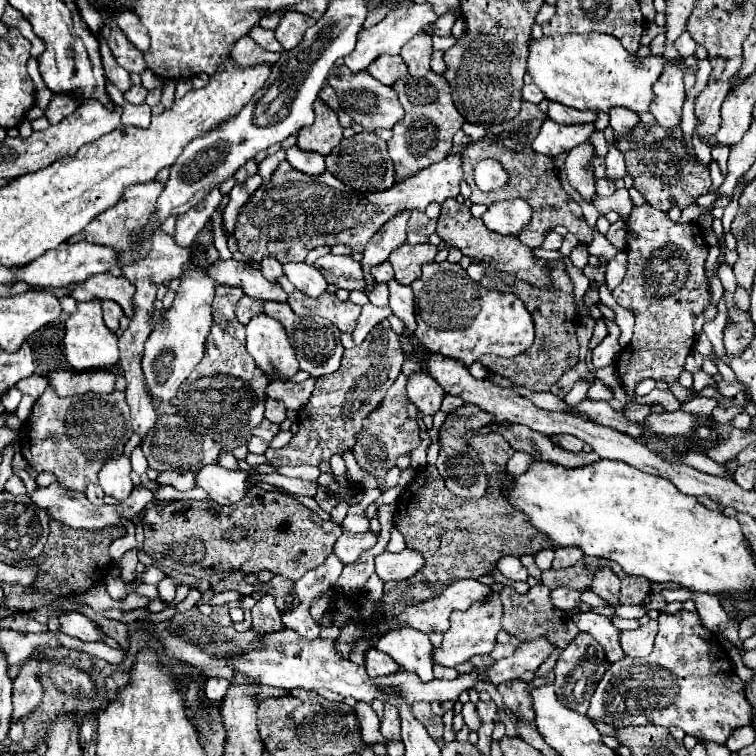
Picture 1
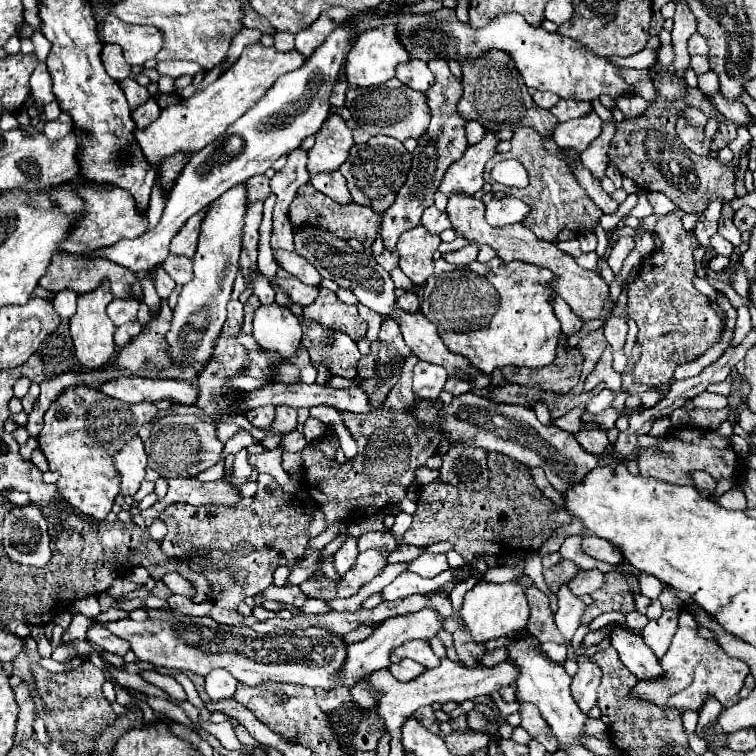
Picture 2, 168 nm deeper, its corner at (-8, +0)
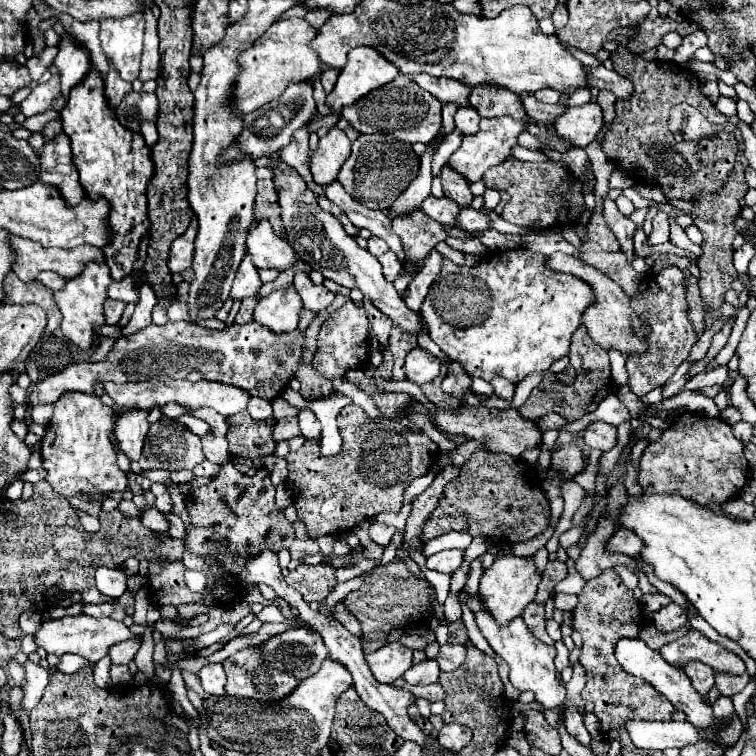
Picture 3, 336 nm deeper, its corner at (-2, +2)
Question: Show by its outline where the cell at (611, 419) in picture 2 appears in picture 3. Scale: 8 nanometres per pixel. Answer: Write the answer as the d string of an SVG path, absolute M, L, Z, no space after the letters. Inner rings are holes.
M550 413L550 415L546 415L544 419L540 419L538 421L538 431L548 431L548 429L560 429L560 427L564 427L566 425L566 421L564 421L564 417L560 417L558 413Z

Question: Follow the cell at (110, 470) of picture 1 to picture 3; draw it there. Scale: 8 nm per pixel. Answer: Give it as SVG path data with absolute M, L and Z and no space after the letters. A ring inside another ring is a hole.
M126 409L118 417L118 425L114 425L114 433L120 441L122 451L128 455L128 459L138 461L142 455L144 437L150 429L148 423L148 411L144 409Z

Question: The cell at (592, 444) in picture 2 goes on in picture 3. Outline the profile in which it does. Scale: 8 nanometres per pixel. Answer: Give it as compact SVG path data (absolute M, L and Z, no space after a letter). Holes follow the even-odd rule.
M592 423L588 425L588 429L584 431L584 443L590 449L598 449L598 451L610 451L614 445L618 445L618 433L614 425L608 423Z

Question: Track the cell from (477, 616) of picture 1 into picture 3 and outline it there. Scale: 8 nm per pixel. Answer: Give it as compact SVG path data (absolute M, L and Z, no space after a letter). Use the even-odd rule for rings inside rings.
M514 553L496 555L496 561L484 571L480 581L480 597L484 599L484 605L492 613L492 617L498 621L498 625L506 625L514 617L520 617L530 601L536 597L536 589L540 583L540 571L534 565L534 557L518 557Z

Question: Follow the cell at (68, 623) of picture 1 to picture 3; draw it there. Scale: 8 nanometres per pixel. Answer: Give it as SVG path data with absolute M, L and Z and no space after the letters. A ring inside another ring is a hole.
M120 641L118 645L112 645L110 647L110 657L112 657L112 663L114 665L128 665L134 655L138 653L140 649L140 641Z

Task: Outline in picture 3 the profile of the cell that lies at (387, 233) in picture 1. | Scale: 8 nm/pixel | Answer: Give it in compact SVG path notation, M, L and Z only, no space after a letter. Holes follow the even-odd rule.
M432 141L428 145L428 151L424 155L420 155L420 175L408 185L408 189L402 193L402 197L396 199L396 203L392 205L394 213L400 217L400 215L406 215L414 209L420 207L420 203L430 195L430 183L434 179L432 171L430 171L430 163L432 163L432 157L434 157L434 151L436 151L436 141Z

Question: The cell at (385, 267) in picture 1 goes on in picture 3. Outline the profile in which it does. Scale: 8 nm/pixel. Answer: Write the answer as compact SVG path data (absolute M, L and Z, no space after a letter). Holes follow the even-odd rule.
M372 235L372 237L368 239L368 251L370 251L374 257L380 257L382 253L388 251L388 245L386 245L380 237L374 237L374 235Z

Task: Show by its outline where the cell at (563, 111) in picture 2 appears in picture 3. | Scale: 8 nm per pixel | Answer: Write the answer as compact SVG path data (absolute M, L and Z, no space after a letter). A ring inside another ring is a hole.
M524 95L522 97L522 105L526 107L526 115L532 123L546 123L550 119L556 119L558 115L564 113L564 107L560 105L546 105L536 101L534 95Z

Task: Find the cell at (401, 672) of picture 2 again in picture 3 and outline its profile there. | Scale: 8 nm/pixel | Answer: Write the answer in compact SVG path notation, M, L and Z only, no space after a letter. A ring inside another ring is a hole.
M426 659L426 661L410 667L404 673L404 679L410 685L432 685L432 683L438 683L438 675L440 675L438 663L434 659Z

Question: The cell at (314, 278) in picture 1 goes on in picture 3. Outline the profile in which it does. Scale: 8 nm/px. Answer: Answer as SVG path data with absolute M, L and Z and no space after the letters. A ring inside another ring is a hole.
M260 221L250 227L246 237L246 251L258 269L270 267L276 271L286 271L296 263L294 249L274 233L268 221Z

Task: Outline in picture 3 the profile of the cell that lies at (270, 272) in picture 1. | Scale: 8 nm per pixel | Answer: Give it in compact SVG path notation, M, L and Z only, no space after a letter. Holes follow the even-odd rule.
M306 127L298 129L294 133L290 145L286 145L286 149L282 149L280 159L284 163L288 163L290 167L294 167L306 179L307 186L310 190L317 195L324 196L322 187L314 182L310 169L308 169L308 137L310 137L310 133L308 133Z

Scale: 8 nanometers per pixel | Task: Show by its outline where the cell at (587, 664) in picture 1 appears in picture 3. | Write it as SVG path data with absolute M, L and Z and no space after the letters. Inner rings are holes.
M568 707L568 709L566 709L566 729L568 729L568 733L570 733L578 743L590 747L592 737L590 737L590 733L586 731L584 721L582 721L582 715L580 715L580 711L578 711L576 707Z

